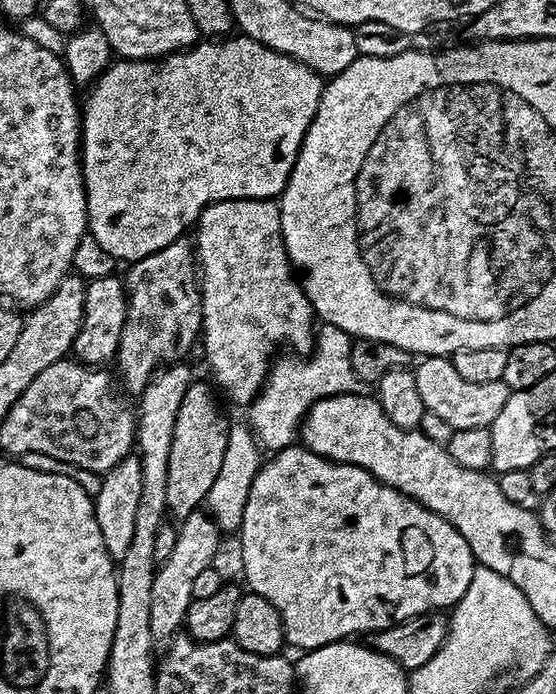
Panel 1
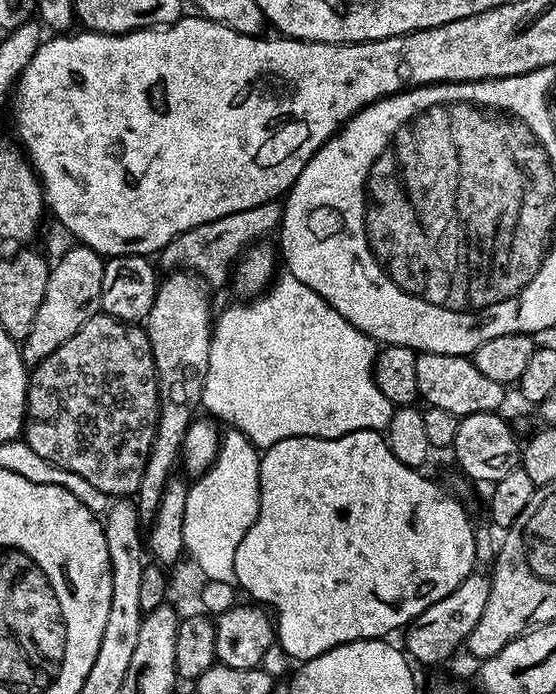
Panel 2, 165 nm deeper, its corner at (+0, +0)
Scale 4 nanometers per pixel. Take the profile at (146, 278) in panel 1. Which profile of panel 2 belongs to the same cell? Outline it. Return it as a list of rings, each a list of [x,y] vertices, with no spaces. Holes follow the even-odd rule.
[[[268,200],[264,204],[254,206],[250,210],[238,210],[238,214],[226,214],[222,218],[214,218],[214,222],[202,222],[202,226],[194,226],[194,230],[186,230],[178,234],[166,247],[158,253],[158,264],[164,270],[183,270],[191,272],[193,276],[200,277],[209,289],[220,288],[224,283],[229,283],[234,272],[234,265],[241,259],[245,252],[257,242],[265,239],[267,232],[275,233],[284,218],[284,209],[276,200]]]

